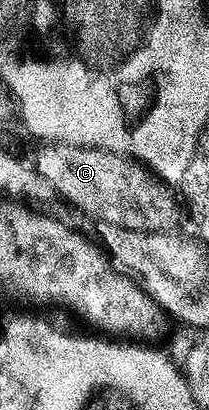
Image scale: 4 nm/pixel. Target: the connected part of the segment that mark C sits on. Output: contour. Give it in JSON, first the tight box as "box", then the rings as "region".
{"box":[36,143,183,232],"region":[[[50,143],[42,148],[37,155],[36,174],[93,221],[128,231],[172,232],[177,218],[180,215],[182,218],[183,211],[174,188],[140,159],[120,155],[117,151],[72,147],[66,143]]]}

